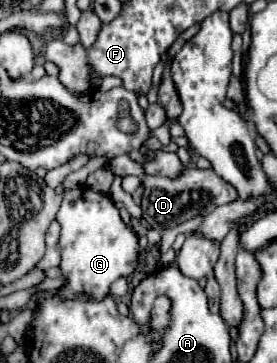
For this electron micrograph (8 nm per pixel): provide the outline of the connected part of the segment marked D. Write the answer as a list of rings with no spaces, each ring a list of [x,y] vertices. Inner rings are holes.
[[[187,167],[183,171],[183,175],[179,175],[177,179],[145,175],[143,177],[143,185],[145,185],[143,203],[141,203],[143,217],[149,223],[149,227],[159,229],[159,231],[177,227],[177,225],[181,225],[183,221],[187,221],[191,217],[207,215],[215,207],[227,205],[227,203],[231,203],[231,201],[237,199],[237,189],[233,185],[229,185],[227,181],[223,181],[213,169],[201,171],[201,169]],[[205,195],[209,195],[209,197],[205,197]]]

